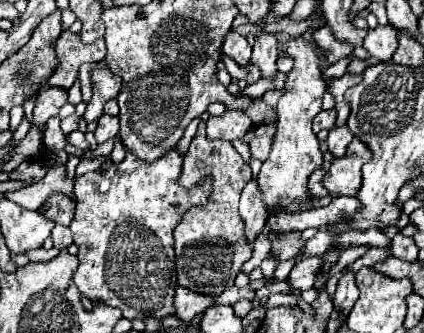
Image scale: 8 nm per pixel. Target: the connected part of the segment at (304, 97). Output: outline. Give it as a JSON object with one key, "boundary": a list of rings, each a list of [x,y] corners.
{"boundary":[[[291,38],[287,44],[287,54],[295,60],[295,66],[287,74],[285,94],[279,98],[277,104],[277,132],[273,136],[271,154],[263,162],[261,172],[257,176],[259,190],[263,194],[263,202],[267,204],[269,212],[287,212],[279,204],[283,198],[313,202],[315,198],[309,194],[307,182],[311,172],[323,166],[323,154],[319,150],[317,134],[311,130],[311,120],[321,112],[321,96],[327,86],[319,70],[319,56],[313,44],[307,44],[303,38]]]}

